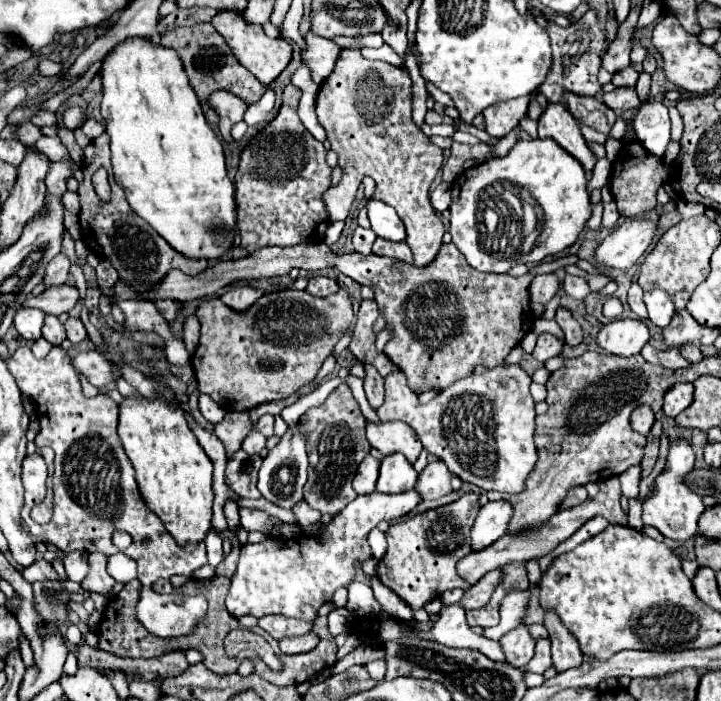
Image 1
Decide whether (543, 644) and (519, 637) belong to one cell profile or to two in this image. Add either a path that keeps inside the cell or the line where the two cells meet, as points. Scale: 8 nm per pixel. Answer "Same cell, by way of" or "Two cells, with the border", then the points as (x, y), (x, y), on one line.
Two cells, with the border (525, 669), (527, 667), (527, 664), (533, 659), (534, 649), (536, 648), (536, 639)

